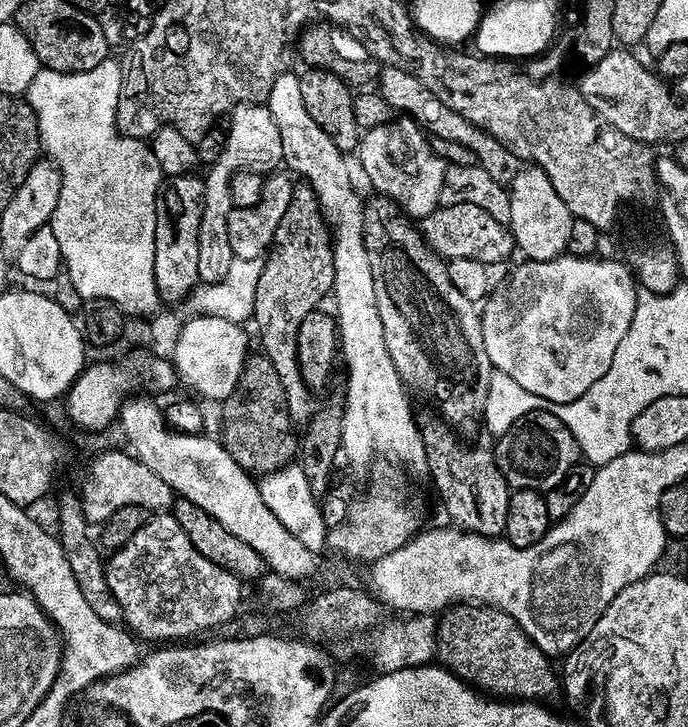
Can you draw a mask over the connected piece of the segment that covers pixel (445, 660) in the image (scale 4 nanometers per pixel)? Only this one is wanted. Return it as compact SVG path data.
M488 606L445 611L436 629L435 659L459 680L492 698L544 702L547 696L555 694L556 684L558 688L558 672L552 669L549 656L518 627L510 614Z

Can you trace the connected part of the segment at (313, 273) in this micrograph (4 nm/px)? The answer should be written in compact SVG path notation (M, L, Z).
M300 182L293 187L290 206L286 206L286 214L282 214L282 222L278 222L272 246L263 261L264 269L258 278L251 317L260 331L263 355L276 368L277 375L285 385L298 385L293 388L292 394L290 390L286 400L288 415L296 422L307 422L314 413L312 400L304 396L305 387L300 385L300 366L296 363L296 331L302 318L306 318L306 314L313 311L319 305L316 303L324 295L327 297L333 287L333 249L328 240L324 241L315 232L316 216L312 213L312 208L316 203L316 193L307 183Z

